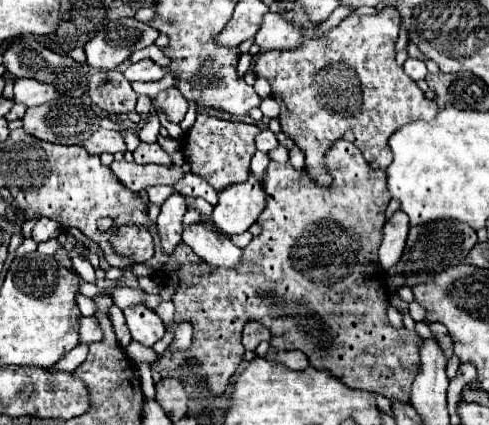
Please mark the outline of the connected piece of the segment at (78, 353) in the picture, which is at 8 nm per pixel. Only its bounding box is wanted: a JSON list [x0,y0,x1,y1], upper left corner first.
[49,344,87,372]

